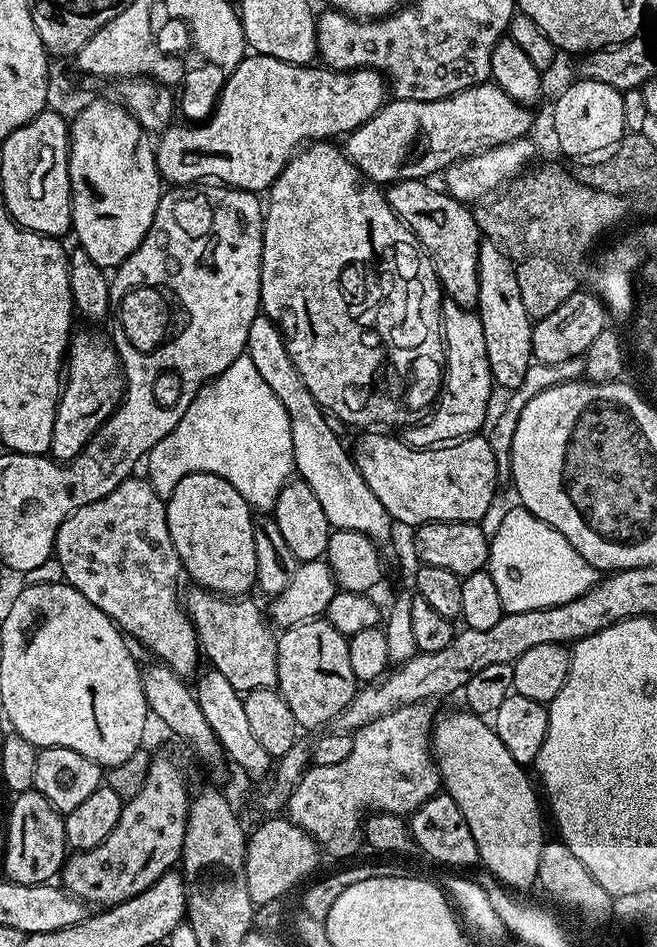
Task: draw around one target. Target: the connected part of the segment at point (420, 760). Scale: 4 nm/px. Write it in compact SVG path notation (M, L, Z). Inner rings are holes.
M427 703L395 708L374 722L355 729L350 754L334 766L312 766L305 771L286 801L287 819L310 834L325 853L332 856L352 856L362 848L362 825L373 812L393 812L399 816L411 814L431 796L441 791L440 770L432 754L434 715Z

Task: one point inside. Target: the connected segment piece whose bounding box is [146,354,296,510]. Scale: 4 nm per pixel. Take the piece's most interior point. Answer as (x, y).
(234, 428)

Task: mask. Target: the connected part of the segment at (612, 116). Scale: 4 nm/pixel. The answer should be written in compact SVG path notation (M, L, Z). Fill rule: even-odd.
M577 79L577 84L572 84L556 100L556 109L552 112L552 128L556 131L556 140L560 148L568 156L582 156L578 158L592 158L595 152L607 153L613 146L623 139L626 129L622 118L622 102L624 97L621 89L606 86L606 82L597 80Z

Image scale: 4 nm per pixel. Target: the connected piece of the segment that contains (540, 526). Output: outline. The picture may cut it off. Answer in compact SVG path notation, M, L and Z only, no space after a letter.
M523 506L515 507L501 518L496 533L491 533L488 545L486 571L494 578L494 586L498 586L505 612L525 612L558 606L590 591L598 583L597 569L592 568L590 562L586 562L586 558L582 558L582 554L578 554L578 550L574 550L574 546L570 546L570 542L566 542L558 530L554 530L554 526L542 522Z

